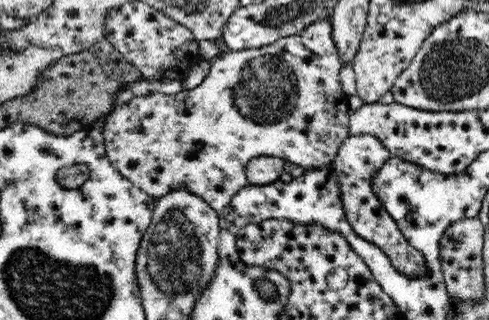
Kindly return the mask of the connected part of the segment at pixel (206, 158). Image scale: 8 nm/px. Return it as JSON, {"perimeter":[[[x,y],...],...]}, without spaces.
{"perimeter":[[[330,18],[307,28],[301,35],[278,39],[270,46],[254,49],[243,49],[234,51],[223,49],[222,52],[212,60],[210,73],[206,78],[194,88],[184,90],[177,94],[166,95],[162,93],[152,93],[152,95],[142,95],[130,99],[126,105],[116,107],[110,113],[106,125],[104,125],[104,138],[106,154],[114,167],[125,178],[128,178],[136,187],[145,191],[155,198],[164,197],[170,191],[185,189],[192,195],[197,195],[200,199],[207,201],[217,212],[228,205],[231,197],[243,187],[249,185],[247,182],[246,166],[251,159],[260,156],[279,157],[291,163],[298,163],[305,170],[318,168],[322,171],[330,167],[338,153],[342,143],[349,137],[349,97],[342,91],[341,76],[342,61],[340,61],[334,40],[332,40],[332,24]]]}

